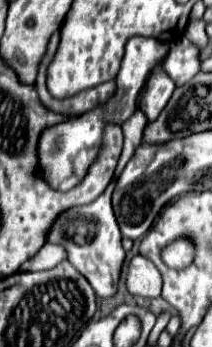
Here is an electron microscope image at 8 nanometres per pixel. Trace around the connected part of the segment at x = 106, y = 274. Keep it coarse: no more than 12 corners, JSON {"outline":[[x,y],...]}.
{"outline":[[111,183],[59,215],[47,241],[99,297],[113,297],[125,261]]}

